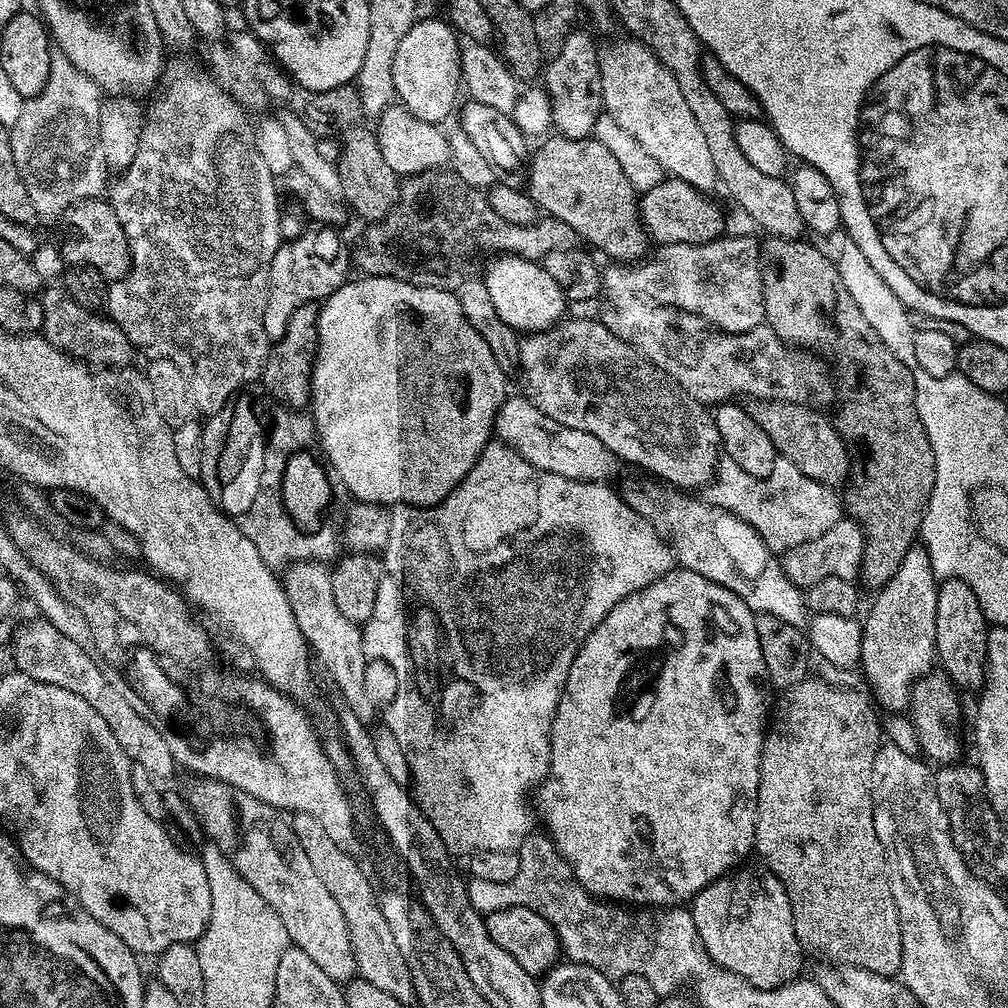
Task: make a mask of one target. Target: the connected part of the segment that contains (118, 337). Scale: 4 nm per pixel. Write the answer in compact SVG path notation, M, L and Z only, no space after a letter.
M63 286L45 287L38 299L42 306L42 335L56 348L61 348L69 357L92 366L124 366L134 356L132 344L124 331L107 315L84 309Z

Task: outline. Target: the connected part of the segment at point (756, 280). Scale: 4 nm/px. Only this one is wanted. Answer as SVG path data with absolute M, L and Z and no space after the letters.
M721 235L705 244L662 244L636 263L612 262L602 272L602 284L616 298L632 297L665 304L679 312L700 316L713 329L721 332L745 332L761 327L764 319L764 273L762 271L762 244L752 236Z

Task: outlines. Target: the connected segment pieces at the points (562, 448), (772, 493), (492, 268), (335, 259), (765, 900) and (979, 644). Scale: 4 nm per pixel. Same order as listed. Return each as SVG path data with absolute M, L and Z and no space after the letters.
M523 394L515 395L505 399L496 415L494 432L499 443L516 449L521 458L538 470L558 474L562 478L597 482L612 478L608 476L615 474L618 458L609 448L602 446L594 434L586 434L586 430L574 430L574 426L562 426L562 422L554 422L550 414L534 406Z
M721 455L716 465L716 478L706 489L708 503L726 509L742 518L766 542L771 552L783 554L794 546L802 546L830 530L842 518L842 500L835 491L806 478L794 462L777 458L768 476L754 478L737 466L734 458Z
M501 254L487 261L482 279L494 302L494 310L498 310L498 318L502 318L506 326L515 328L517 333L544 332L565 319L566 293L540 262Z
M308 226L300 237L283 241L280 249L274 254L274 262L270 262L266 314L262 314L262 326L266 330L266 338L269 342L278 341L282 338L282 334L286 334L286 322L290 322L290 314L294 314L298 306L327 300L330 294L334 294L334 290L338 290L349 279L350 252L348 248L344 249L344 244L334 228L332 226Z
M737 867L731 874L720 877L692 897L690 911L694 918L694 926L698 930L698 938L706 954L718 967L746 978L746 982L750 982L756 988L777 988L783 984L791 984L801 975L802 945L794 930L792 907L786 894L786 886L782 886L782 882L768 868L748 867Z
M940 580L937 590L937 636L936 657L944 674L956 685L957 689L984 687L988 671L986 662L986 638L989 623L984 619L982 606L970 586L961 580Z

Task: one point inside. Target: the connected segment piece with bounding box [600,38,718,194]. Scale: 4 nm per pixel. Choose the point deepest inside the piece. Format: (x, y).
(639, 92)

